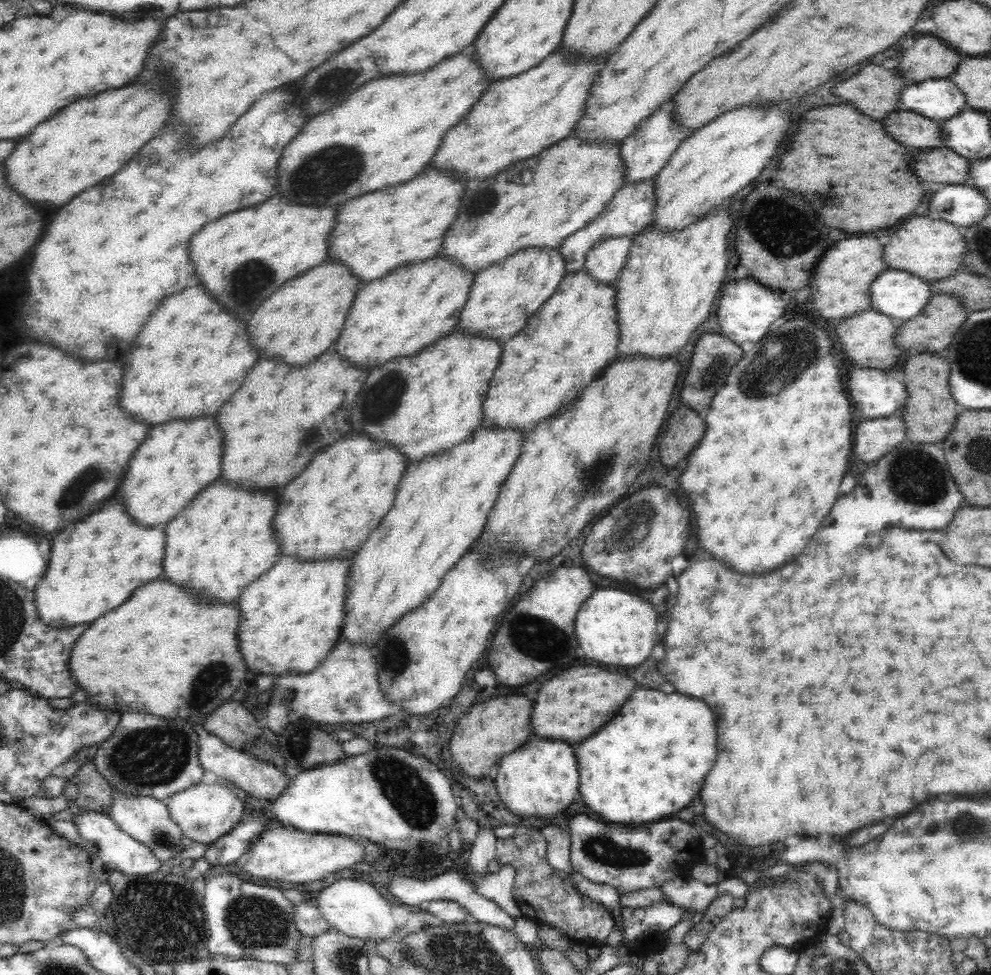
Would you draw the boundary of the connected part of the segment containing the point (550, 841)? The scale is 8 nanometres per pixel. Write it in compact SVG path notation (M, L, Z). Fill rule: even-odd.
M549 825L540 830L547 840L547 859L556 872L565 872L568 875L576 873L570 858L570 833L561 830L558 825Z

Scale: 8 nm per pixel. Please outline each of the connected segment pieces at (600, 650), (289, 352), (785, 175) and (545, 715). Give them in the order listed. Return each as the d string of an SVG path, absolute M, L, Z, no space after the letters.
M616 588L596 590L576 616L576 638L588 658L606 666L632 668L642 664L658 644L658 614L640 596Z
M331 259L278 288L248 320L250 340L254 340L258 354L278 356L278 360L290 360L290 364L310 364L314 356L326 352L342 332L356 280L347 265Z
M845 102L842 106L808 110L804 118L800 118L796 134L792 134L784 154L780 156L778 178L788 190L802 194L824 224L844 232L870 232L898 224L902 218L910 216L924 194L918 178L910 170L906 148L886 136L880 122L866 118Z
M592 666L568 668L540 686L532 708L532 732L542 736L542 740L554 736L554 740L570 740L570 744L578 746L618 714L634 686L636 682L622 674L612 674Z

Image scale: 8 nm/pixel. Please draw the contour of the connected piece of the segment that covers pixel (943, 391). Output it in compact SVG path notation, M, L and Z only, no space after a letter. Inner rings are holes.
M917 353L908 356L901 371L904 372L903 383L906 387L906 404L900 416L906 427L905 438L920 444L940 444L948 436L949 430L952 430L960 410L949 391L948 363L942 355Z

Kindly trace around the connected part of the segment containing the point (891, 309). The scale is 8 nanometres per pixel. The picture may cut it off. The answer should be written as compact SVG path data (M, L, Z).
M887 268L869 288L870 308L897 323L913 319L931 297L929 284L906 271Z

